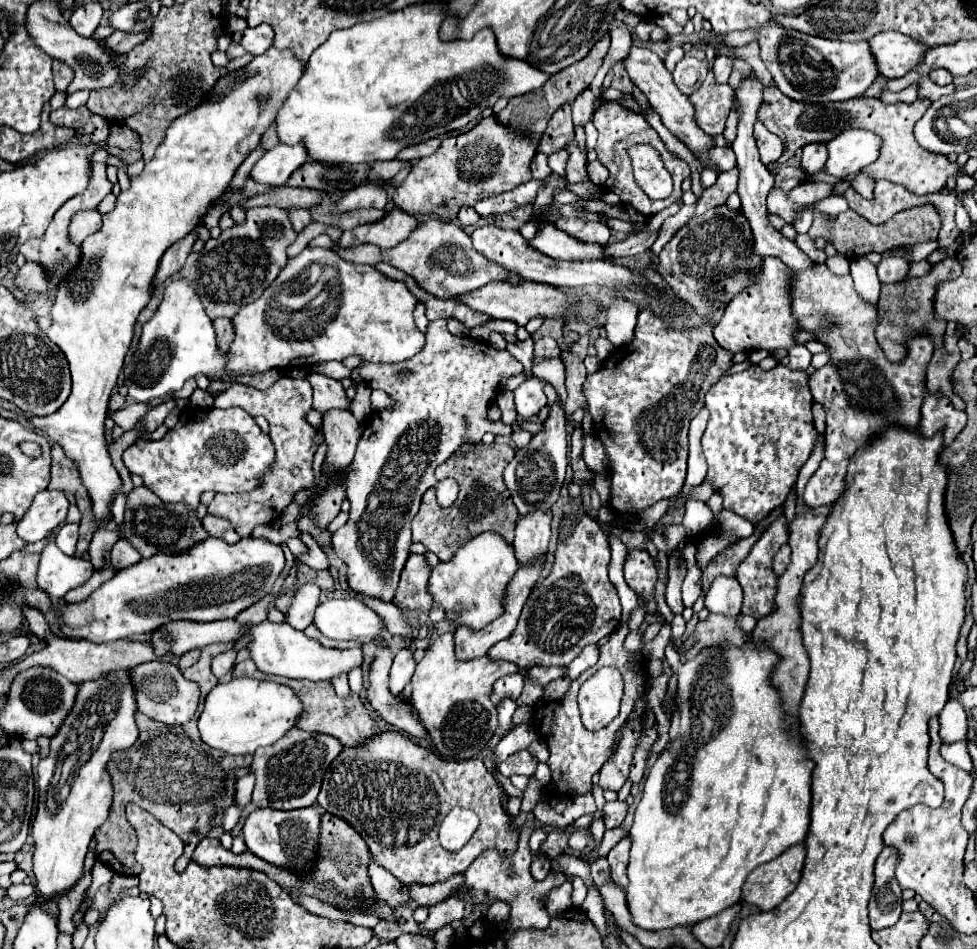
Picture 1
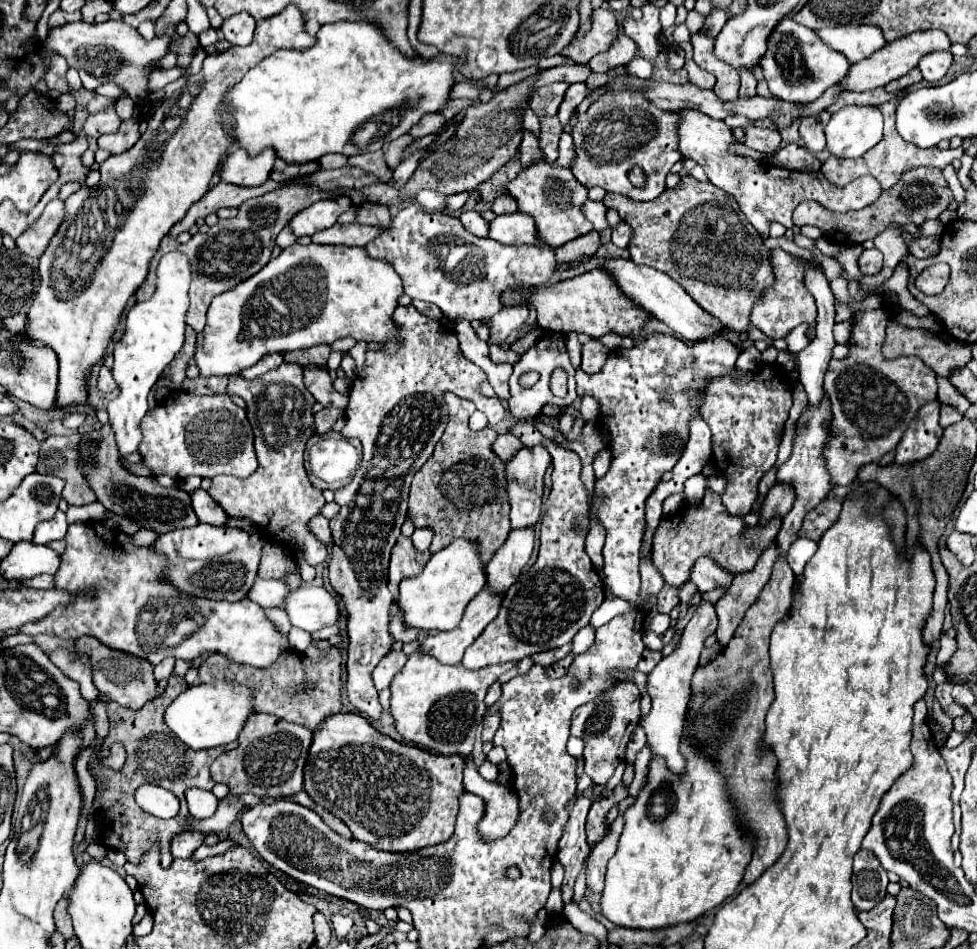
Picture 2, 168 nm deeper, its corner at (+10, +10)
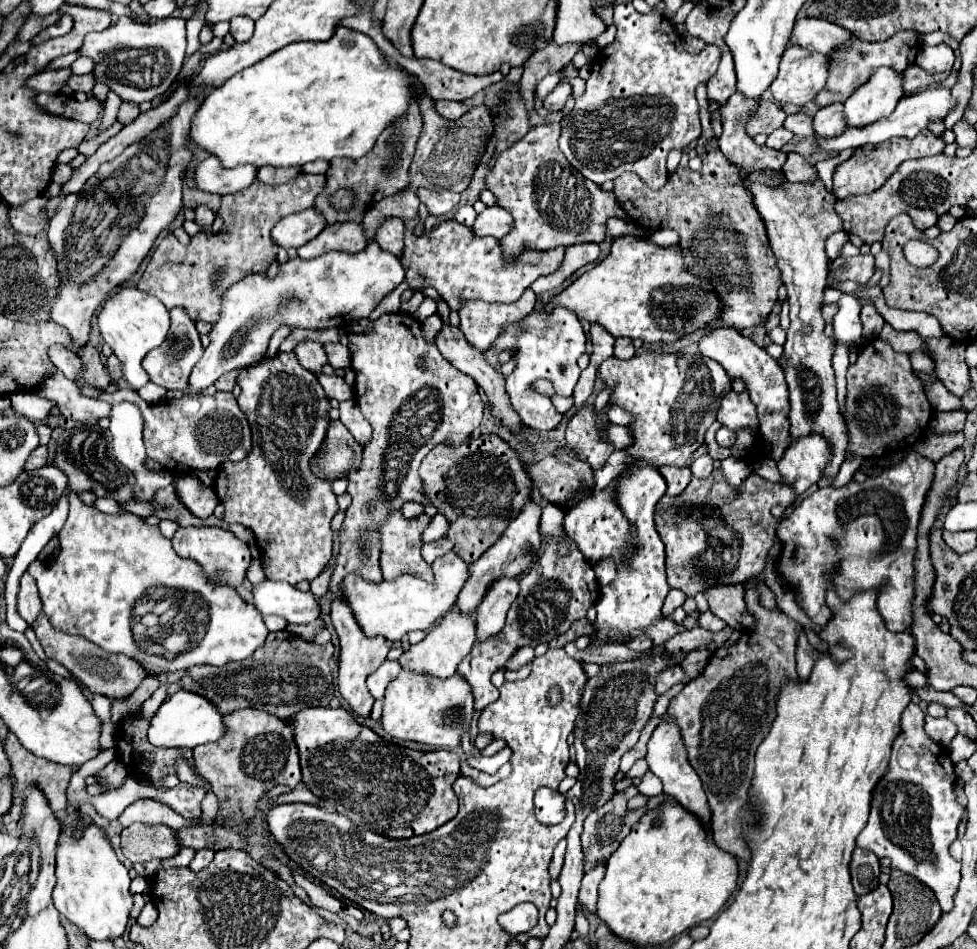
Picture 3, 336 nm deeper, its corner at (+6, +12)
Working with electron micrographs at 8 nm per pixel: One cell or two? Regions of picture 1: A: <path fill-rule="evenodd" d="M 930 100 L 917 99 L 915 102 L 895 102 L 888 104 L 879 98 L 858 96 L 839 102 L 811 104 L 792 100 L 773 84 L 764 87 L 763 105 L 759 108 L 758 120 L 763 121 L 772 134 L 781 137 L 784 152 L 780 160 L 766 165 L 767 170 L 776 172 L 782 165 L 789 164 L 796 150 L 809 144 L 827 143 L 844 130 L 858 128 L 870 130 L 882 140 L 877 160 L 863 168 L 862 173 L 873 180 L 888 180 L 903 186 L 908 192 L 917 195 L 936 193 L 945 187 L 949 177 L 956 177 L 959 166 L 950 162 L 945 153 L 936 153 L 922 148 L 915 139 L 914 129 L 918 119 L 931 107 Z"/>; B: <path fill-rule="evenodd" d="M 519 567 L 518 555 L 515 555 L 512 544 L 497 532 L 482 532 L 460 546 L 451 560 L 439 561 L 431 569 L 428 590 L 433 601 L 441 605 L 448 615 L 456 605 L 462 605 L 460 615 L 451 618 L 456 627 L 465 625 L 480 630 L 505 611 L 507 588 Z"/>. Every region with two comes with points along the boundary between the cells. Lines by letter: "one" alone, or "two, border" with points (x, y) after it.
A: one
B: one

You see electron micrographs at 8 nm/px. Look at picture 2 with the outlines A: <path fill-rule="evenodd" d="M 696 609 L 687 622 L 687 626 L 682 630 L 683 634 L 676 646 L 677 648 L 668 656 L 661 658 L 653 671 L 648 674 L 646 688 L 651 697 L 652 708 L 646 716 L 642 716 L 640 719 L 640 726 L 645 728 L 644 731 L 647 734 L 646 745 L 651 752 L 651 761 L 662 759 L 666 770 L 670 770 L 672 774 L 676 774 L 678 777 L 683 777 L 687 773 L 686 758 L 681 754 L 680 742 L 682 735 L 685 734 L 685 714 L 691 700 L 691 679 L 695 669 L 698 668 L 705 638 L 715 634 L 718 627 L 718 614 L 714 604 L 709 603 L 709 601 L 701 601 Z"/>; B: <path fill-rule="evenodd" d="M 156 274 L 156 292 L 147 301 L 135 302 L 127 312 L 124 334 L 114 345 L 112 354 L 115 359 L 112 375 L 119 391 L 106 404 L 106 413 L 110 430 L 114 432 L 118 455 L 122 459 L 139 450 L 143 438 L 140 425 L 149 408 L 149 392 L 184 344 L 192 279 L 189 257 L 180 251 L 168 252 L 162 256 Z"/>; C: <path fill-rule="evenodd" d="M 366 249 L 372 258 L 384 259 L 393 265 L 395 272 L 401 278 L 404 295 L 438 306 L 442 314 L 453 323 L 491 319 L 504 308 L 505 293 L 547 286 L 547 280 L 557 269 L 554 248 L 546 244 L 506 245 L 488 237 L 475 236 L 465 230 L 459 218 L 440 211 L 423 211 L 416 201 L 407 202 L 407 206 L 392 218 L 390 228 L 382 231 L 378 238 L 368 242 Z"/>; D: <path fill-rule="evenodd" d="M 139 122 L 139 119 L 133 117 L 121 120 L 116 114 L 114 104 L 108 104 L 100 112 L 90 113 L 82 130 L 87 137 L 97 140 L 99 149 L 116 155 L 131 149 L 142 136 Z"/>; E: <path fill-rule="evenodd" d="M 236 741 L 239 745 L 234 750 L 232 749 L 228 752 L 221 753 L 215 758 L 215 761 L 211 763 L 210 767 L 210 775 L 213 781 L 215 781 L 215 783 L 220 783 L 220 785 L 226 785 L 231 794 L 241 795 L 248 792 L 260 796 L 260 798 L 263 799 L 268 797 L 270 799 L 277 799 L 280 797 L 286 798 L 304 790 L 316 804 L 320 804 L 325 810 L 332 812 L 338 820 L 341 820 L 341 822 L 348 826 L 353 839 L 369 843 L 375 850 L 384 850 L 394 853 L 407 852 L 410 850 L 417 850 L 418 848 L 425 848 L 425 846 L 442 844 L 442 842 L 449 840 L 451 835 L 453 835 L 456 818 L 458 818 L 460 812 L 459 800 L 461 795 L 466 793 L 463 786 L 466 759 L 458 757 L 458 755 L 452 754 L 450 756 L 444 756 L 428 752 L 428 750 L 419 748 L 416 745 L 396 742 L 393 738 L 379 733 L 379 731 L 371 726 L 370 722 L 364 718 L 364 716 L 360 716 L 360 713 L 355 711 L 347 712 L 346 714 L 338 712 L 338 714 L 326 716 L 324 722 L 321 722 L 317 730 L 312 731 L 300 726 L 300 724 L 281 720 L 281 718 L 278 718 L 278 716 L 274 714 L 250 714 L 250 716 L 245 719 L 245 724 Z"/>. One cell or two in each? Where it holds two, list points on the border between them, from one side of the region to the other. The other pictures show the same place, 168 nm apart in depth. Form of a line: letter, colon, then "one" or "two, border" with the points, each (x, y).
A: one
B: one
C: one
D: two, border (122, 120), (115, 131), (103, 133), (96, 139)
E: two, border (312, 730), (302, 770), (304, 789)

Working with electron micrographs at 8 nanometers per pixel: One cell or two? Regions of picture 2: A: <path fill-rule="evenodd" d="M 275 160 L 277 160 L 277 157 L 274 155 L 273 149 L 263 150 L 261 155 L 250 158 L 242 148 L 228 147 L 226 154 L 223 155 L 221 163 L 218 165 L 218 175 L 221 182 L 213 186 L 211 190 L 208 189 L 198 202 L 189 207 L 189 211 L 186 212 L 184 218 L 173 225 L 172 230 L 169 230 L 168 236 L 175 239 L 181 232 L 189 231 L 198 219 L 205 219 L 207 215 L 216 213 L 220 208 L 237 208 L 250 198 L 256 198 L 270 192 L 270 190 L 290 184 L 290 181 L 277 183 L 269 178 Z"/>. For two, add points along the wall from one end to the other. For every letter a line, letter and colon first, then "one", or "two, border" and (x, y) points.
A: two, border (270, 179), (253, 187), (221, 182)

